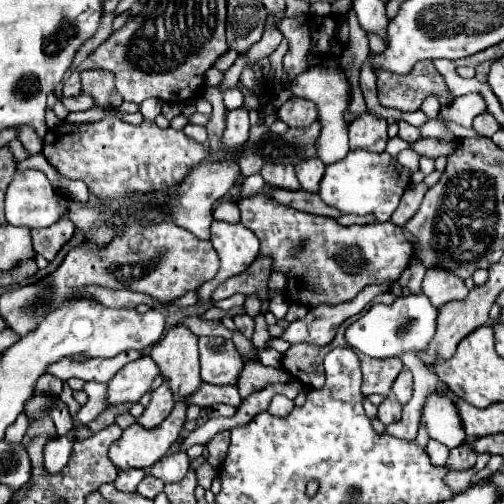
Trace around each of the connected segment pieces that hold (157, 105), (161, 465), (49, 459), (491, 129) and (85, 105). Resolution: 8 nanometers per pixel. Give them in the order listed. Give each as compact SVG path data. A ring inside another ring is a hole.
M153 98L141 102L141 114L143 114L143 118L147 118L147 120L155 120L155 116L161 114L161 102L157 102L157 100L153 100Z
M177 452L163 457L147 473L161 479L166 484L181 481L189 468L190 461L186 452Z
M71 430L67 436L57 438L55 442L49 442L49 446L45 446L45 470L47 472L59 472L61 466L67 464L71 448L75 442L75 430Z
M485 112L483 116L477 116L477 118L473 120L473 128L475 128L477 134L491 138L491 136L499 130L499 122L497 122L489 112Z
M81 92L75 98L63 98L63 104L69 112L83 112L83 110L89 110L89 108L95 106L95 98L91 94Z

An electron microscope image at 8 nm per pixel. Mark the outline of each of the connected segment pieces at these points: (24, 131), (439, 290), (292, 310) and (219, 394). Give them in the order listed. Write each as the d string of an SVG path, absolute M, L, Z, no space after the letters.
M21 126L19 130L19 140L23 142L23 146L29 150L29 154L37 154L43 148L41 138L31 130L31 126Z
M433 268L433 270L427 270L425 274L423 294L431 300L435 308L441 308L451 300L463 300L469 294L469 290L463 284L463 280L457 278L455 274Z
M293 303L285 315L285 320L293 322L295 320L304 318L308 312L308 308L302 304Z
M205 382L201 384L201 392L193 394L189 400L201 408L209 408L213 404L229 404L235 408L241 406L241 396L235 386L209 386Z

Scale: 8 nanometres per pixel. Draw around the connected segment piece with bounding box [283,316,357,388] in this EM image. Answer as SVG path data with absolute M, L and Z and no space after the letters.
M355 318L347 320L337 336L333 338L333 342L329 342L327 346L313 346L313 344L307 344L307 342L301 342L301 344L293 344L285 354L283 354L283 368L299 382L303 382L305 386L311 386L311 388L321 388L323 386L323 356L337 348L337 346L347 346L345 342L345 330L351 322L355 322Z

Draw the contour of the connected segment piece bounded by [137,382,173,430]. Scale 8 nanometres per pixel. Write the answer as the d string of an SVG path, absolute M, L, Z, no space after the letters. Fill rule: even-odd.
M163 382L155 392L151 392L151 402L145 408L145 412L139 416L137 424L147 430L157 428L171 410L173 410L173 394L171 394L169 386Z

